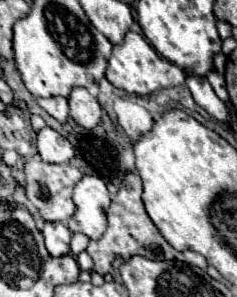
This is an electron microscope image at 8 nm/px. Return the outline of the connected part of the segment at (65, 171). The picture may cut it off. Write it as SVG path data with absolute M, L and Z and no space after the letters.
M25 161L25 195L29 209L37 211L45 221L63 221L67 223L69 217L75 213L75 203L71 199L75 183L83 177L83 173L71 163L45 163L45 161Z

